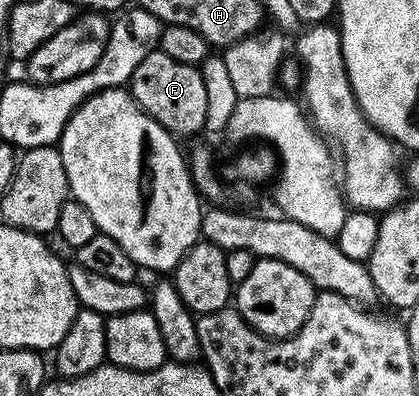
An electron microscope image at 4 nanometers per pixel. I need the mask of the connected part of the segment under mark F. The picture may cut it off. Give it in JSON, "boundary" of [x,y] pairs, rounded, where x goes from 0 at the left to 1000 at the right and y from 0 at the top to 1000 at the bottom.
{"boundary":[[[370,124],[341,144],[341,154],[332,154],[332,174],[322,174],[313,202],[313,237],[320,255],[406,341],[434,346],[489,331],[494,227],[480,182],[468,169],[437,164],[437,154],[418,154],[399,144],[399,134]]]}

